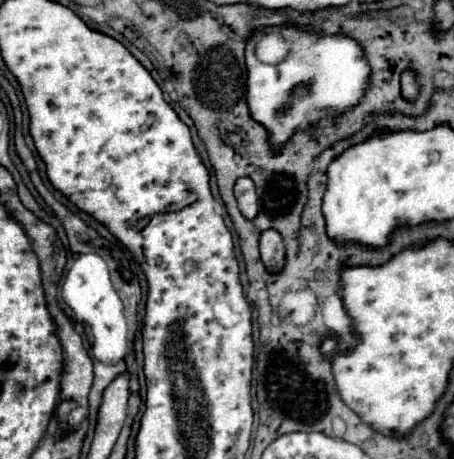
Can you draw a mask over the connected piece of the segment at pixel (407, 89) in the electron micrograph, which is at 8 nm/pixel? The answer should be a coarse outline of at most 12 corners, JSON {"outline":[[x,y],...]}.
{"outline":[[401,74],[401,98],[415,102],[419,94],[417,74]]}

